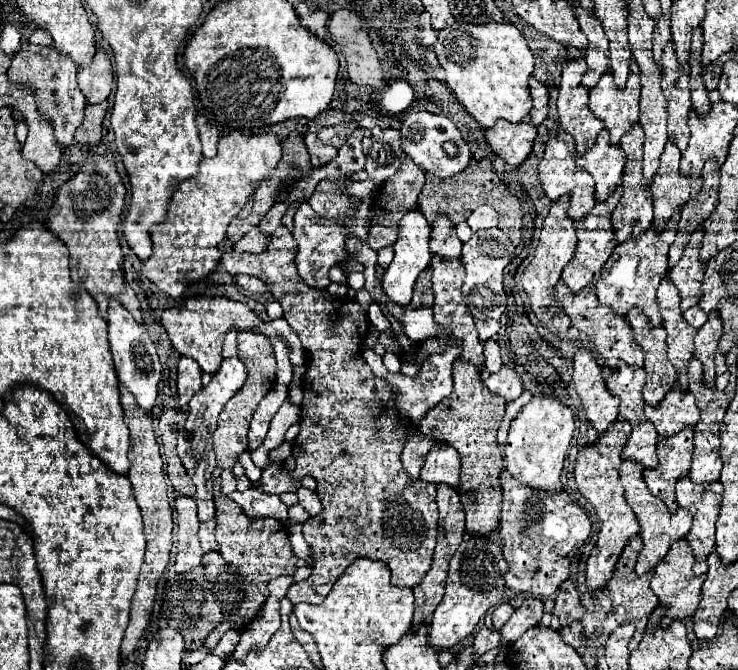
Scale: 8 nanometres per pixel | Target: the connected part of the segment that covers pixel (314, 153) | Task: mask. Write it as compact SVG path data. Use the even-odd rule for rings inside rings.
M306 133L304 143L306 143L306 147L308 147L308 153L310 153L310 157L312 157L312 165L314 165L314 167L322 167L322 165L334 161L336 155L338 155L338 149L324 145L324 143L316 137L316 133Z

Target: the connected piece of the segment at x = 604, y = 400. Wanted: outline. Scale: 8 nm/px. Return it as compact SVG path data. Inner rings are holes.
M578 351L574 355L574 389L582 401L584 413L598 433L604 433L618 417L618 397L610 395L602 379L602 371L590 351Z

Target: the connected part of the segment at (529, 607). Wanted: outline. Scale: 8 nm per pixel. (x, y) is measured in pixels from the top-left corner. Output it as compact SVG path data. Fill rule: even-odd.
M528 597L516 611L514 615L506 621L506 625L500 629L502 635L502 645L510 645L516 639L520 639L530 627L538 625L542 619L542 599Z

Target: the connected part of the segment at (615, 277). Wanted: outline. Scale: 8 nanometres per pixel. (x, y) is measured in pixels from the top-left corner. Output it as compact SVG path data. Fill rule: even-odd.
M650 227L640 239L628 239L614 247L610 259L604 263L600 279L596 283L596 297L600 305L608 305L614 313L624 317L632 307L640 307L652 325L662 325L660 309L656 303L656 289L668 271L668 249L662 247L662 239Z

